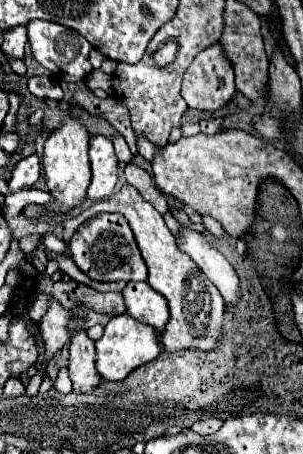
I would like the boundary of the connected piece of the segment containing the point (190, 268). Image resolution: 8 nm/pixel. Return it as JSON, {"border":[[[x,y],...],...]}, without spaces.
{"border":[[[125,184],[119,192],[109,196],[105,202],[95,202],[91,208],[81,212],[77,218],[65,220],[63,241],[68,245],[79,226],[84,224],[87,218],[99,212],[121,212],[129,220],[129,226],[143,254],[143,260],[149,268],[147,282],[151,284],[153,290],[165,296],[169,304],[169,322],[165,330],[159,334],[159,342],[163,350],[165,352],[181,352],[181,350],[211,352],[215,350],[221,340],[221,332],[223,332],[223,314],[225,314],[223,298],[219,296],[219,290],[207,280],[207,276],[199,272],[199,266],[185,252],[177,248],[175,238],[171,236],[171,232],[167,232],[163,216],[147,200],[143,200],[143,196],[131,184]]]}

